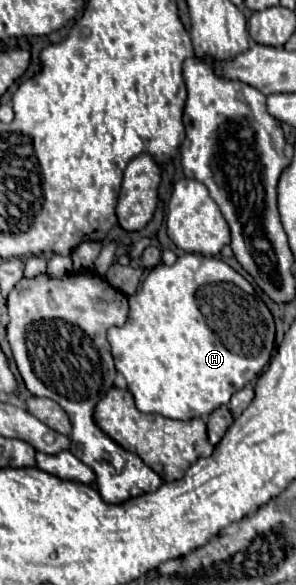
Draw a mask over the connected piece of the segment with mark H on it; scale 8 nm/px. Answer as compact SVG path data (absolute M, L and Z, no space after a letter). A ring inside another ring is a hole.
M184 253L176 259L174 265L156 265L154 269L150 269L150 273L146 275L146 279L142 281L140 289L128 297L130 301L130 315L128 315L128 321L124 327L112 327L108 329L108 343L112 347L112 355L114 355L114 361L116 361L116 369L124 375L126 383L128 383L128 389L132 391L134 395L134 401L136 401L136 407L142 411L142 413L158 413L158 415L164 415L168 419L194 419L194 417L204 417L204 415L210 415L216 407L220 405L226 405L232 397L232 393L240 391L244 385L248 385L252 379L256 379L262 371L262 367L268 365L270 357L272 357L272 349L274 349L274 335L276 335L276 329L274 329L274 319L272 319L272 313L270 309L264 305L264 301L258 299L254 287L238 273L234 271L230 265L226 265L224 261L220 259L214 259L214 257L204 257L200 253ZM232 315L240 315L240 343L234 341L234 331L232 331L232 325L230 325L230 317Z

